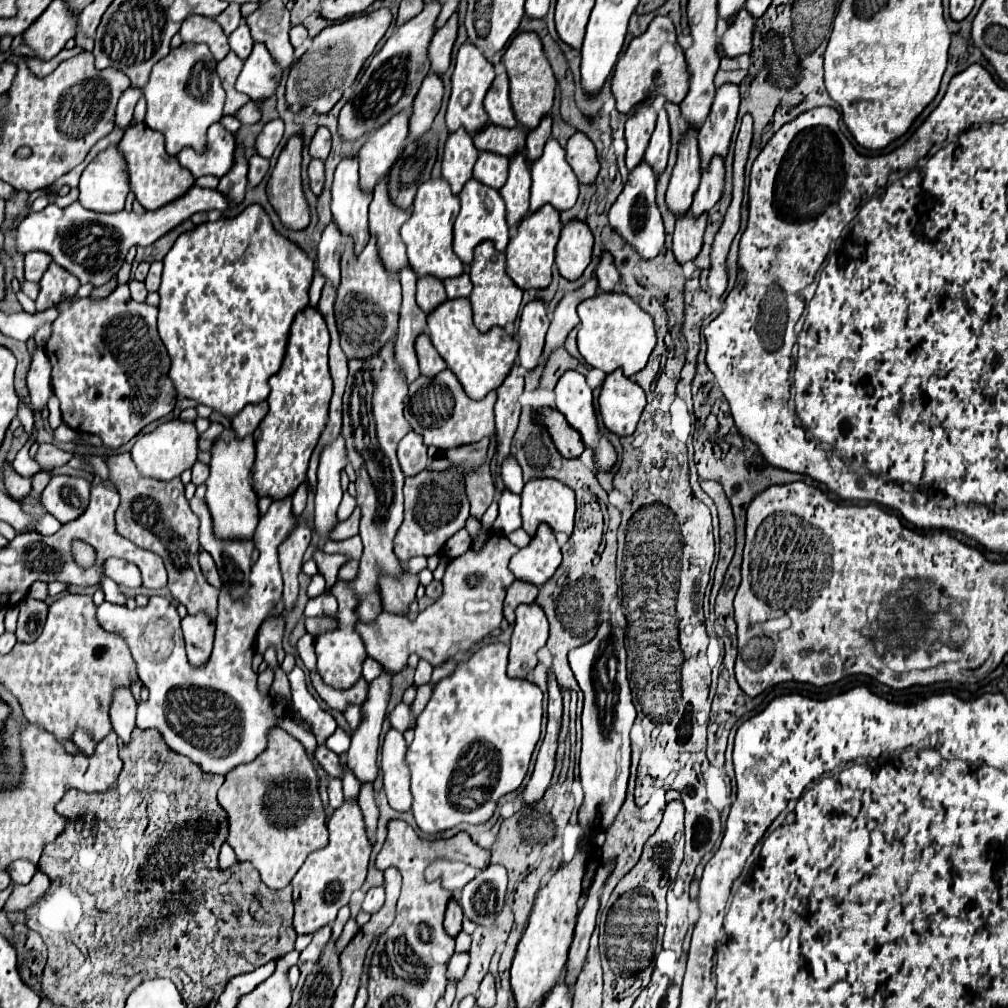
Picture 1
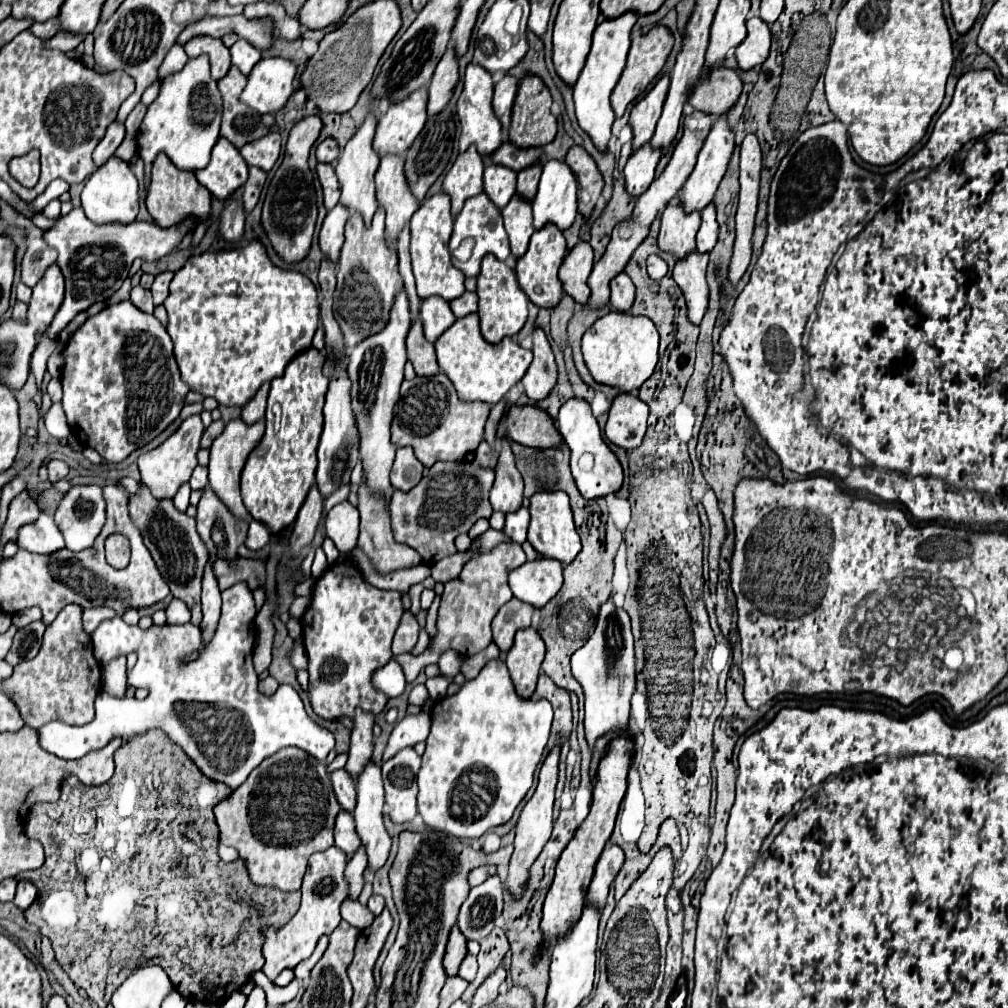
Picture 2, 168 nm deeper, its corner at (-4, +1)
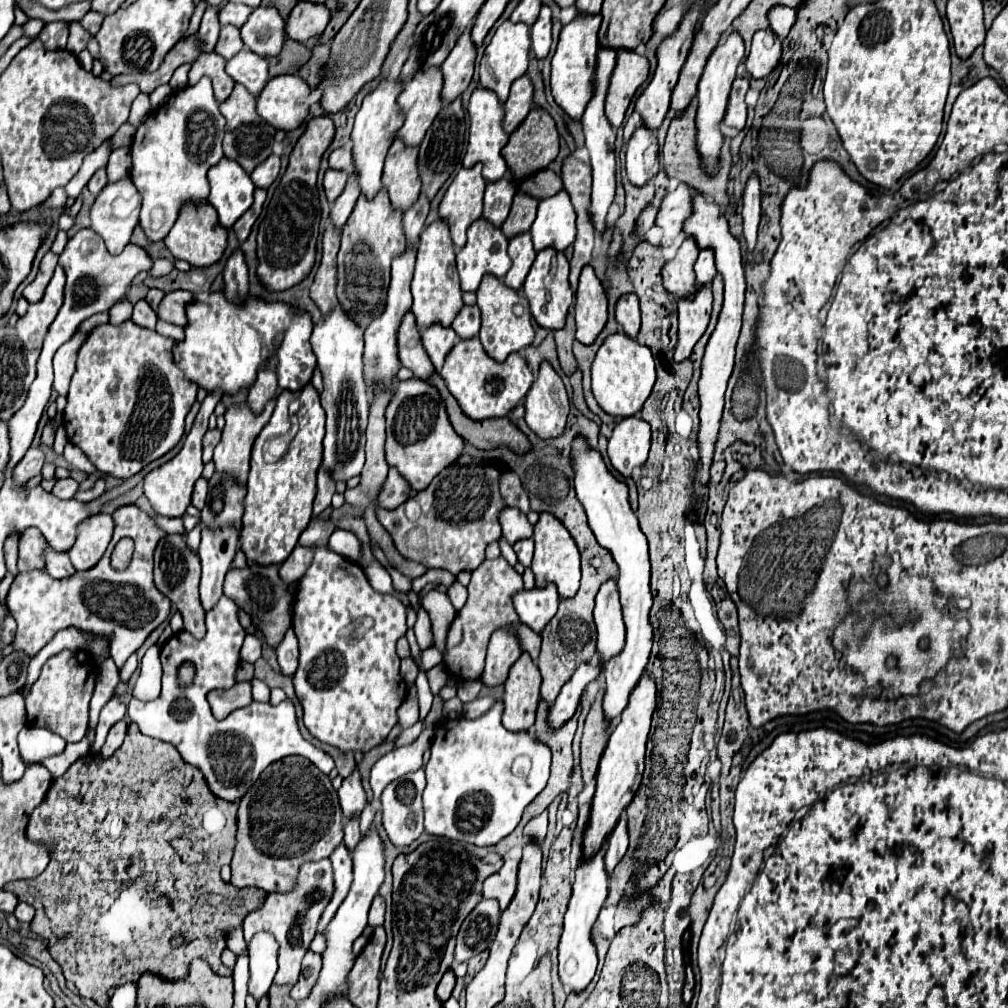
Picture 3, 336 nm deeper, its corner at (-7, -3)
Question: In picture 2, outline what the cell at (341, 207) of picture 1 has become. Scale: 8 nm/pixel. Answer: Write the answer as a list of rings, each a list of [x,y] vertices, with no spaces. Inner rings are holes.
[[[369,114],[363,122],[363,126],[355,132],[355,136],[347,142],[345,150],[343,150],[343,156],[337,164],[337,178],[339,178],[339,184],[341,184],[341,204],[345,208],[349,208],[351,212],[357,212],[363,216],[365,220],[365,226],[369,228],[371,226],[371,220],[373,220],[373,214],[377,210],[377,200],[375,200],[375,182],[373,182],[373,174],[379,166],[379,156],[373,152],[371,148],[371,140],[373,140],[373,134],[375,134],[375,126],[377,126],[377,120],[373,114]]]

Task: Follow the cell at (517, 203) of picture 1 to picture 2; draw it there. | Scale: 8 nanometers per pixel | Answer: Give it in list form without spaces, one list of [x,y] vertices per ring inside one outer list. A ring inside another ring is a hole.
[[[515,194],[509,200],[509,204],[501,210],[501,216],[505,222],[505,230],[509,234],[511,252],[515,258],[519,258],[527,250],[527,242],[529,242],[531,234],[535,232],[533,218],[531,218],[531,202],[525,200],[523,196]]]

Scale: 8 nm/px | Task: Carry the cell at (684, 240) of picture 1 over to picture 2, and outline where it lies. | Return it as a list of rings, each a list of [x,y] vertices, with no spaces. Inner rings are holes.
[[[691,250],[685,258],[679,258],[673,268],[673,278],[685,294],[689,320],[693,324],[699,324],[707,310],[707,296],[709,296],[709,288],[705,282],[707,262],[709,262],[709,254]]]

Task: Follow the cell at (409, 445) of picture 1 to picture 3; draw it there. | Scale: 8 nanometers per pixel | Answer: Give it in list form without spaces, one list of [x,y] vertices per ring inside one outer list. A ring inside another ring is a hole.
[[[390,468],[386,482],[378,492],[378,508],[384,508],[384,510],[398,508],[408,500],[408,492],[410,492],[410,486],[406,486],[406,480],[402,480],[402,476],[394,468]]]

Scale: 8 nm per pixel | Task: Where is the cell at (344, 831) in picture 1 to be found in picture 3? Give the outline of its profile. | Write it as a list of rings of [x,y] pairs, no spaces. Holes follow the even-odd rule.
[[[328,858],[320,862],[306,862],[300,866],[300,872],[296,876],[292,890],[282,892],[282,894],[278,892],[268,894],[264,904],[258,910],[252,910],[244,918],[246,942],[250,942],[250,936],[254,936],[256,932],[270,932],[274,934],[274,938],[278,938],[280,954],[278,954],[278,972],[276,972],[274,984],[294,984],[298,980],[302,958],[308,952],[312,938],[316,936],[316,924],[318,924],[322,910],[326,908],[326,902],[330,902],[332,886],[334,886],[334,880],[332,880]]]

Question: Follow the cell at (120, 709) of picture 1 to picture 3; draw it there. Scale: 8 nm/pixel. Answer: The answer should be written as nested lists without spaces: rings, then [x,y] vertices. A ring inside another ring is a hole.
[[[122,506],[112,518],[116,522],[114,538],[94,570],[76,572],[74,578],[66,578],[66,582],[54,582],[46,572],[34,570],[30,574],[18,574],[18,578],[12,582],[8,592],[8,608],[18,622],[18,632],[12,640],[14,652],[24,652],[28,658],[34,658],[56,632],[74,626],[84,634],[108,638],[110,656],[116,666],[122,668],[128,656],[144,644],[150,632],[168,618],[170,600],[152,582],[154,550],[166,532],[160,530],[156,522],[138,506]],[[120,538],[134,540],[134,554],[128,568],[116,574],[116,570],[110,566],[110,554]]]

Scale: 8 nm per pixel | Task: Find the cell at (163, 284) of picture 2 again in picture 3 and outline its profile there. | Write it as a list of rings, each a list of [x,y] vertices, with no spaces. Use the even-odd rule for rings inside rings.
[[[174,292],[174,294],[166,294],[164,300],[160,302],[158,308],[158,316],[170,324],[176,326],[186,326],[188,318],[186,318],[186,306],[192,304],[196,300],[194,294],[190,292]]]

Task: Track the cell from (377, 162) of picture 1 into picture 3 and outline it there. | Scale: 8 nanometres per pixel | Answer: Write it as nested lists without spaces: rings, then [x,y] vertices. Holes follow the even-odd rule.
[[[424,68],[404,86],[402,94],[398,96],[398,106],[406,114],[398,136],[406,144],[418,146],[438,116],[442,108],[442,82],[444,78],[440,68]]]

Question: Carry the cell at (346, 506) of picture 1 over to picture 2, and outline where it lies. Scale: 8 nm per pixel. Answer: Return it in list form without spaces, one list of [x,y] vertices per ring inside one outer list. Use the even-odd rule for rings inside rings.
[[[341,502],[327,512],[327,536],[335,542],[339,552],[351,552],[359,536],[359,510],[351,502]]]

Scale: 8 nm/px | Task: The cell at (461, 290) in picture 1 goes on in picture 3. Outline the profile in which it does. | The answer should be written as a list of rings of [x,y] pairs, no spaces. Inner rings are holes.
[[[464,306],[456,314],[452,328],[454,328],[454,332],[458,334],[460,340],[470,340],[470,338],[478,336],[478,330],[480,330],[480,310],[478,310],[478,306]]]

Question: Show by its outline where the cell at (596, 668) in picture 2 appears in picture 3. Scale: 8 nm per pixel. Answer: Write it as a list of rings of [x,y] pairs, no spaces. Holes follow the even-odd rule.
[[[606,580],[600,586],[600,592],[596,596],[594,622],[598,630],[598,658],[602,658],[602,664],[604,664],[614,654],[622,652],[624,638],[626,638],[616,580]]]

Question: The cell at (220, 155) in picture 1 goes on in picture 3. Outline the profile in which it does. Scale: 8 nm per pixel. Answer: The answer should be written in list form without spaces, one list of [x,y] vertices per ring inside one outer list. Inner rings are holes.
[[[222,158],[218,166],[212,166],[208,174],[210,204],[218,212],[218,220],[224,228],[232,228],[234,222],[252,206],[254,184],[250,176],[238,168],[236,162]]]

